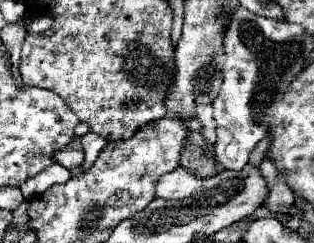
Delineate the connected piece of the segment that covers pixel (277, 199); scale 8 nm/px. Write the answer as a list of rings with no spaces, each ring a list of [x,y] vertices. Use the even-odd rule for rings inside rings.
[[[268,157],[260,165],[260,173],[268,185],[268,195],[262,205],[272,213],[288,215],[288,209],[294,205],[294,193],[286,187],[282,173],[276,169],[276,165]]]

